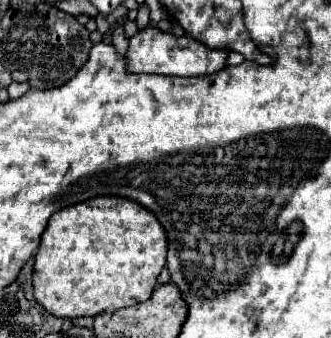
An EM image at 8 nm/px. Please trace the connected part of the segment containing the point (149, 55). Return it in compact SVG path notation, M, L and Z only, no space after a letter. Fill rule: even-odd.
M150 22L146 28L138 30L130 38L128 46L128 62L130 72L148 72L148 74L176 74L176 76L200 76L200 74L212 74L220 70L226 62L228 50L210 50L208 46L200 44L194 38L188 36L174 36L168 32L162 32L154 22Z

